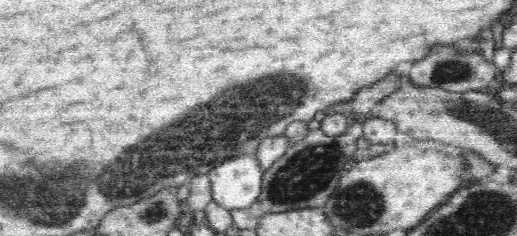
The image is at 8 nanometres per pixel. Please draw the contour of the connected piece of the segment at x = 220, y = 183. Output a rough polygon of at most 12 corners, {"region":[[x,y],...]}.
{"region":[[256,153],[208,171],[213,201],[246,208],[259,199],[264,169]]}

